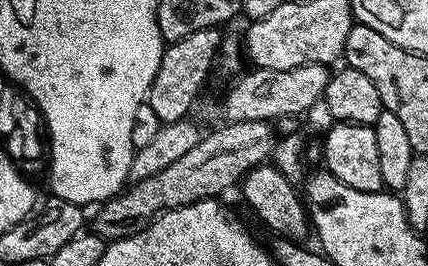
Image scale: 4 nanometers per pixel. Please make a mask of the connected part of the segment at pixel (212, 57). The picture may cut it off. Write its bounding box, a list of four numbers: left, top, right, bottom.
[148,27,224,124]

